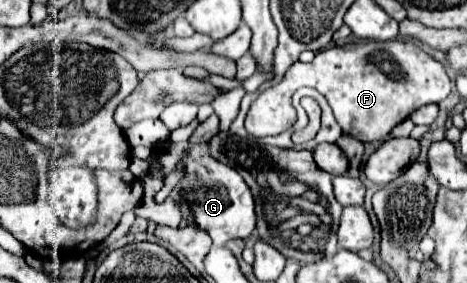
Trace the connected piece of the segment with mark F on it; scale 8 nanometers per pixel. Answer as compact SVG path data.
M352 42L318 52L310 64L296 62L284 74L282 82L260 92L246 116L248 134L254 138L272 136L272 110L280 110L282 88L286 88L286 96L292 98L292 92L300 86L318 88L318 92L326 96L342 130L362 142L384 140L390 130L414 110L424 104L440 104L450 96L446 68L420 46L406 46L402 42Z

